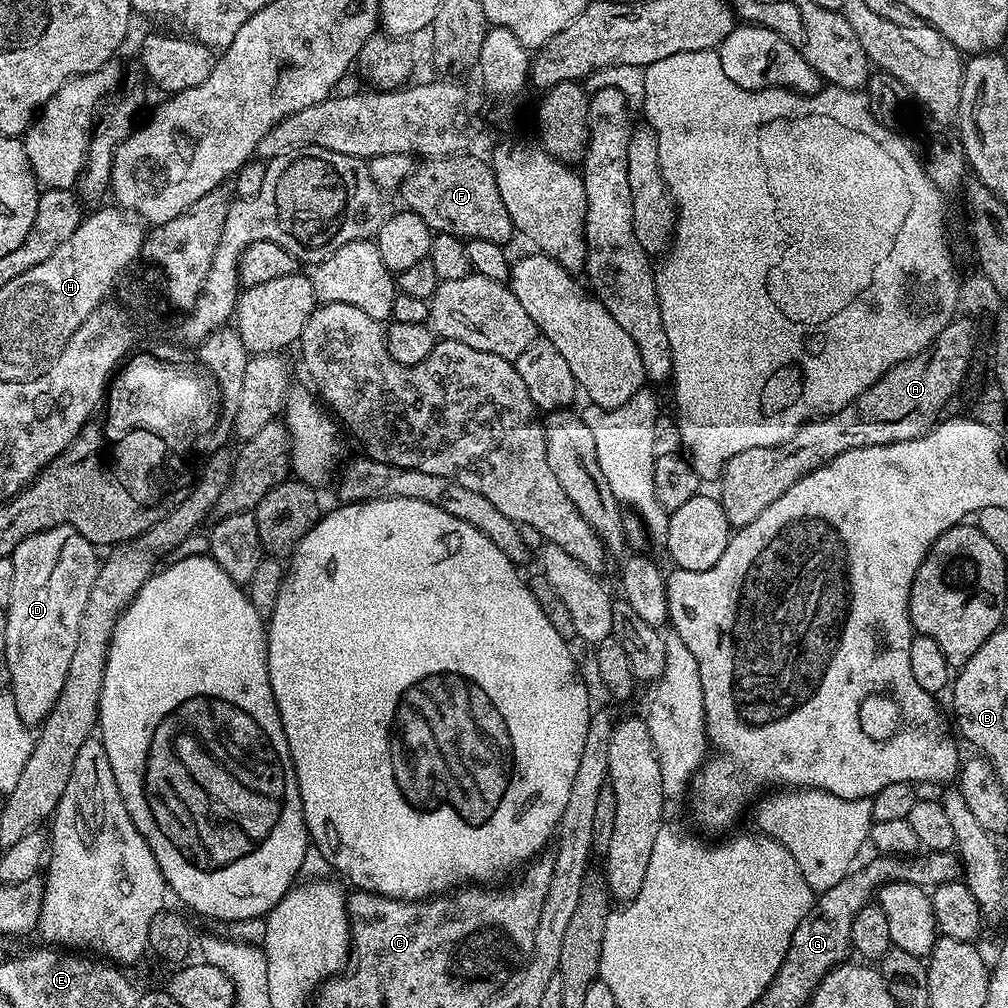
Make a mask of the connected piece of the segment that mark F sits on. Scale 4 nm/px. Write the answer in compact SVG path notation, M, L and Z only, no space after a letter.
M469 154L434 156L424 158L413 167L412 173L401 182L398 196L404 199L403 207L418 214L433 233L445 232L465 241L481 240L507 245L514 236L510 214L506 214L506 202L498 194L498 182L487 159L479 160Z

